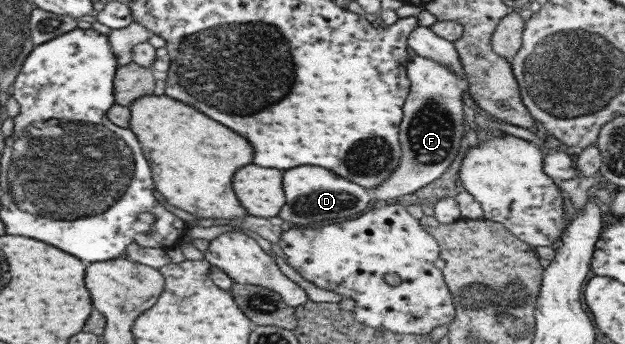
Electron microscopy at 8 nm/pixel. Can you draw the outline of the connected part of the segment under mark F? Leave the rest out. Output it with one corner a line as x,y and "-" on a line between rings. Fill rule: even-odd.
416,55
406,65
409,91
402,106
402,118
398,126
398,144
401,150
398,164
386,182
374,188
376,200
390,200
414,192
430,184
442,175
458,152
464,131
462,130
462,89
458,87
460,76
447,66

